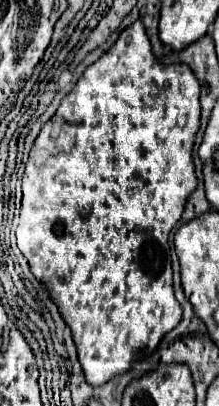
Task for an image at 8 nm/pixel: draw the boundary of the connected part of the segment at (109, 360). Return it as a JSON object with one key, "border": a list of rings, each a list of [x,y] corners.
{"border":[[[135,21],[119,35],[115,45],[105,55],[99,57],[99,61],[95,61],[85,69],[73,91],[61,101],[53,119],[45,125],[45,129],[41,129],[33,145],[33,153],[27,161],[25,175],[23,175],[23,205],[17,225],[17,245],[27,259],[31,273],[35,275],[37,281],[41,281],[49,289],[53,303],[59,307],[61,317],[69,325],[73,333],[73,341],[77,345],[79,363],[83,367],[85,379],[93,387],[107,383],[115,375],[127,373],[135,361],[153,353],[159,341],[163,339],[163,335],[169,333],[181,321],[181,305],[173,295],[173,281],[171,281],[169,233],[175,227],[175,223],[181,219],[187,197],[197,187],[193,145],[195,145],[195,135],[199,131],[199,117],[201,117],[199,93],[201,87],[197,85],[197,77],[193,77],[193,71],[187,65],[161,65],[155,59],[143,23]]]}

